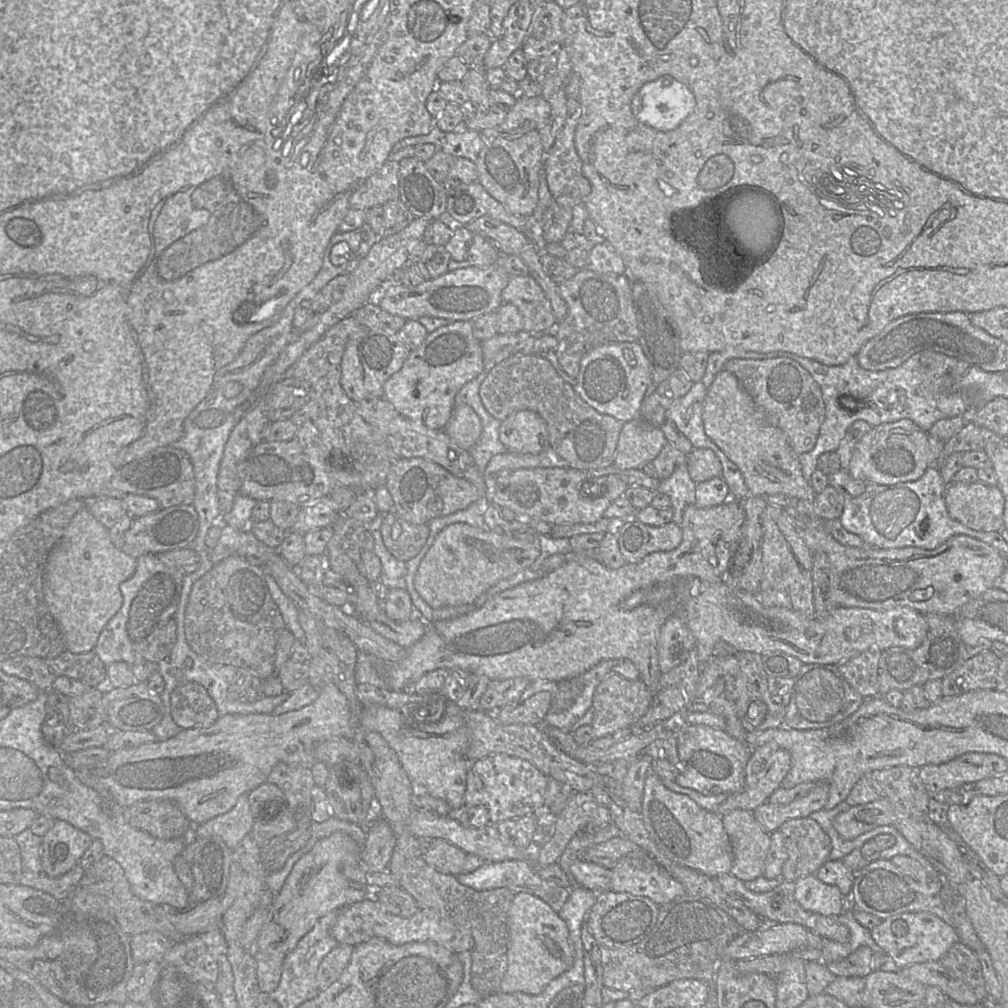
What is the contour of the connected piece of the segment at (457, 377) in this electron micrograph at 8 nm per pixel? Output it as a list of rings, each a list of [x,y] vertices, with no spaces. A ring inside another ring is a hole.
[[[451,321],[428,333],[419,348],[410,352],[402,368],[384,383],[383,398],[403,416],[421,421],[431,429],[444,430],[456,394],[482,371],[481,342],[473,335],[471,321]]]

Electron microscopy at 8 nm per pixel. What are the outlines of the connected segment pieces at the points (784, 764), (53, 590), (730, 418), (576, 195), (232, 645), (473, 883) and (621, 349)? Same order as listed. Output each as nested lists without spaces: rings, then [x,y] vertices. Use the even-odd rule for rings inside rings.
[[[764,744],[753,749],[747,763],[743,788],[727,795],[716,813],[721,817],[735,809],[753,811],[767,802],[770,795],[781,786],[791,768],[788,751],[774,744]]]
[[[84,508],[76,513],[61,539],[52,548],[44,566],[44,598],[66,647],[75,653],[93,650],[108,621],[120,610],[120,584],[130,579],[137,558],[121,551],[110,538],[109,529]]]
[[[722,370],[715,376],[705,396],[702,420],[706,435],[741,471],[750,496],[783,494],[814,504],[816,493],[805,480],[798,455],[786,434],[768,422],[764,413],[731,372]]]
[[[567,99],[567,117],[564,126],[558,132],[551,150],[544,157],[543,169],[547,185],[553,199],[562,206],[574,207],[583,203],[583,199],[591,192],[591,185],[582,171],[582,161],[577,153],[574,136],[581,117],[581,104],[578,99]]]
[[[237,554],[214,565],[192,586],[185,611],[186,640],[194,652],[210,662],[247,669],[262,680],[272,677],[276,645],[285,628],[283,616],[265,580],[263,567],[254,565]]]
[[[527,859],[484,862],[476,870],[470,873],[461,873],[457,876],[457,878],[461,884],[475,890],[482,891],[495,888],[508,888],[514,894],[519,892],[531,893],[548,903],[556,912],[559,912],[562,909],[570,894],[570,889],[561,887],[556,883],[545,880],[538,875],[538,873],[531,867]]]
[[[609,342],[593,348],[582,358],[573,389],[599,413],[626,423],[639,417],[645,393],[651,384],[649,361],[640,344]]]

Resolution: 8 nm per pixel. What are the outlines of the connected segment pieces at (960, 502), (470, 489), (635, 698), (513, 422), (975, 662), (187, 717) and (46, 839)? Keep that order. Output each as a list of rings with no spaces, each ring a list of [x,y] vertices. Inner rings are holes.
[[[949,483],[945,503],[952,519],[973,530],[1001,532],[1005,528],[1005,498],[997,486]]]
[[[401,458],[389,470],[386,488],[394,500],[394,512],[404,520],[413,524],[427,524],[437,517],[446,516],[482,501],[478,488],[463,477],[457,477],[441,465],[424,458]]]
[[[613,671],[607,674],[593,695],[593,738],[601,738],[634,725],[645,714],[654,695],[641,679],[628,680]]]
[[[531,410],[514,412],[501,421],[499,439],[507,451],[518,454],[538,454],[550,446],[545,421]]]
[[[988,650],[968,659],[942,679],[943,697],[962,695],[975,690],[994,690],[999,654]]]
[[[195,682],[180,685],[172,692],[171,712],[182,729],[208,727],[220,717],[207,690]]]
[[[55,820],[53,826],[41,837],[40,861],[49,877],[58,877],[79,863],[93,838],[86,832],[63,820]]]

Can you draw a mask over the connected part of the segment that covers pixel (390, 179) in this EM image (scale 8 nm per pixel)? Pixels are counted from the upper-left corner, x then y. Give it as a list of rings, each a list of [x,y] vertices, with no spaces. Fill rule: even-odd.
[[[387,160],[352,193],[349,201],[350,208],[367,211],[399,199],[399,168],[399,162]]]

